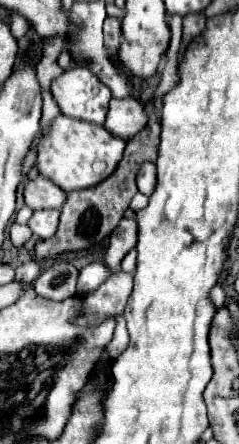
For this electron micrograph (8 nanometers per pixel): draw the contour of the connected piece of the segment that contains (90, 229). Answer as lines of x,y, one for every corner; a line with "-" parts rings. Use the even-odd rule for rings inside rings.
153,102
145,104
145,114
149,116
149,122
133,140
127,142
125,152
123,152
123,160
117,164
117,170
107,180
103,180
101,184
97,184
93,188
85,188
85,190
77,190
77,192
67,194
67,200
61,208
63,222
59,222
55,236
51,236
49,240
39,240
35,244
35,258
37,260
57,256
61,252
89,248
89,246
101,242
105,236
109,236
109,232
113,232
113,228
119,224
125,210
129,208
131,198
137,194
135,178
137,178
141,164
155,162
159,156
159,132
161,132
161,128
159,128
159,120
157,120

